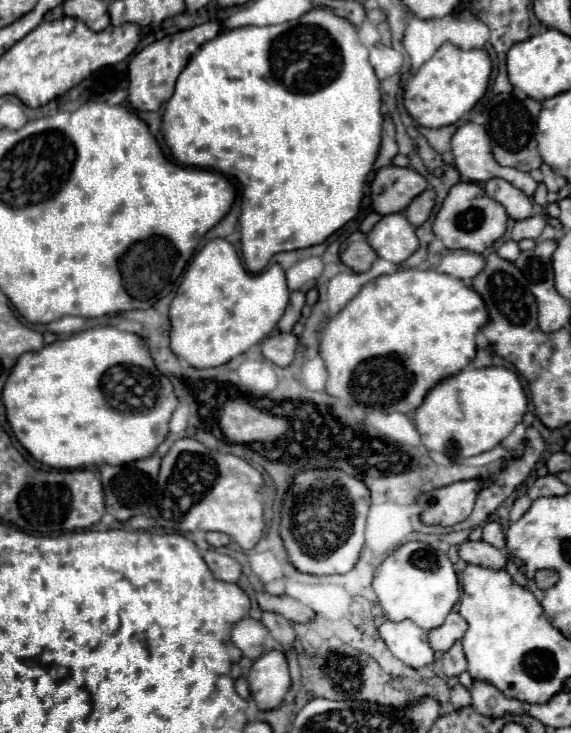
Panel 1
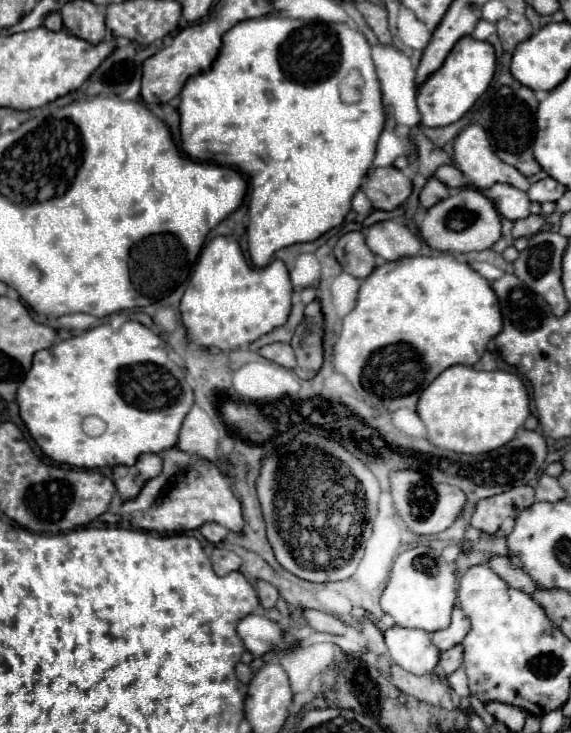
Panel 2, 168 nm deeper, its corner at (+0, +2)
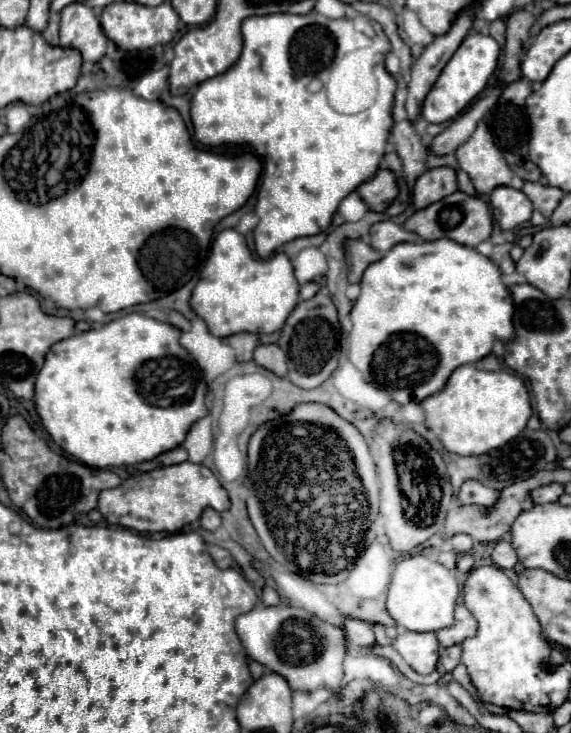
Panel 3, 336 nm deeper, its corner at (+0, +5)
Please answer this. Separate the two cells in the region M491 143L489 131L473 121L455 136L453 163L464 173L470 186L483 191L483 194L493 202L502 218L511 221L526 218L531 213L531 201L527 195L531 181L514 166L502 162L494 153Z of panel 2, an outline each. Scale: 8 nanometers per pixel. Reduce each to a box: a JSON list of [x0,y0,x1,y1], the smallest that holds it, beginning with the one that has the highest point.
[[453,121,531,191],[483,183,531,221]]

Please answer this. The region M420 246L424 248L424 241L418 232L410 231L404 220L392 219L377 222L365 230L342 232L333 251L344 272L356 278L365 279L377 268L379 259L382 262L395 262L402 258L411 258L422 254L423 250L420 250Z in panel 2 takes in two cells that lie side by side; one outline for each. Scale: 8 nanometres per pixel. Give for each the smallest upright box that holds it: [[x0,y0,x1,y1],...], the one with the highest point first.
[[364,219,424,262],[333,230,379,278]]

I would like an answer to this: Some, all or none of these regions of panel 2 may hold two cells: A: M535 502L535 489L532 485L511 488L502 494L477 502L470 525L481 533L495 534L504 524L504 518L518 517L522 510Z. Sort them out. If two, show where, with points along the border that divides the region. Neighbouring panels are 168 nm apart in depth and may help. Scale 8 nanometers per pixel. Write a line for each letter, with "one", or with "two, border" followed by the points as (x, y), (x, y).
A: one

